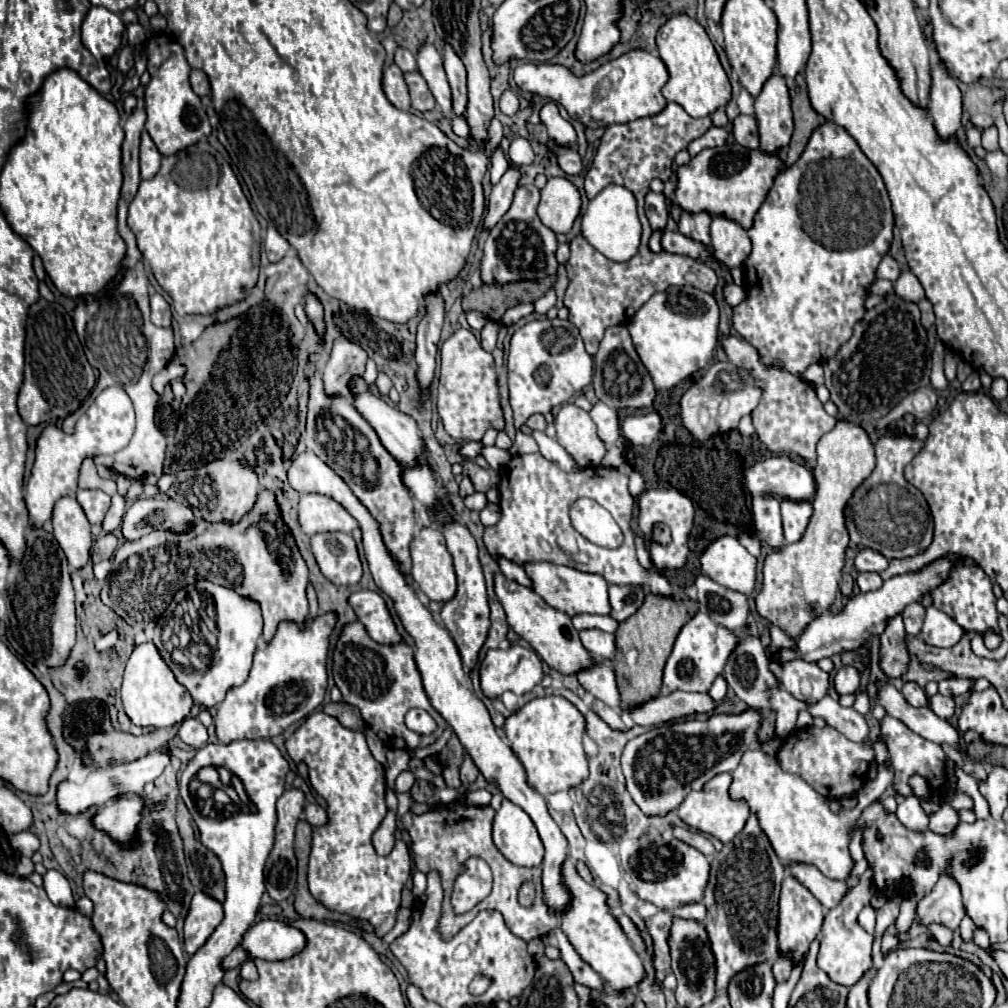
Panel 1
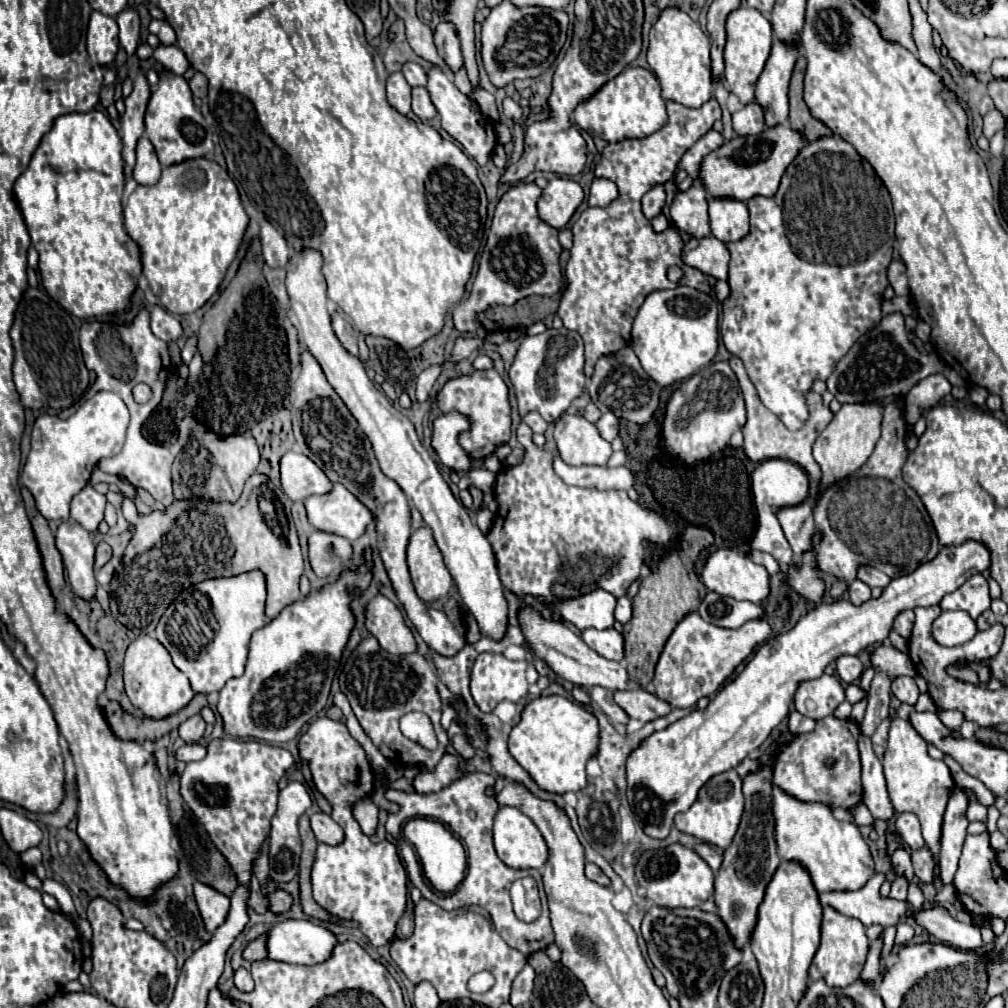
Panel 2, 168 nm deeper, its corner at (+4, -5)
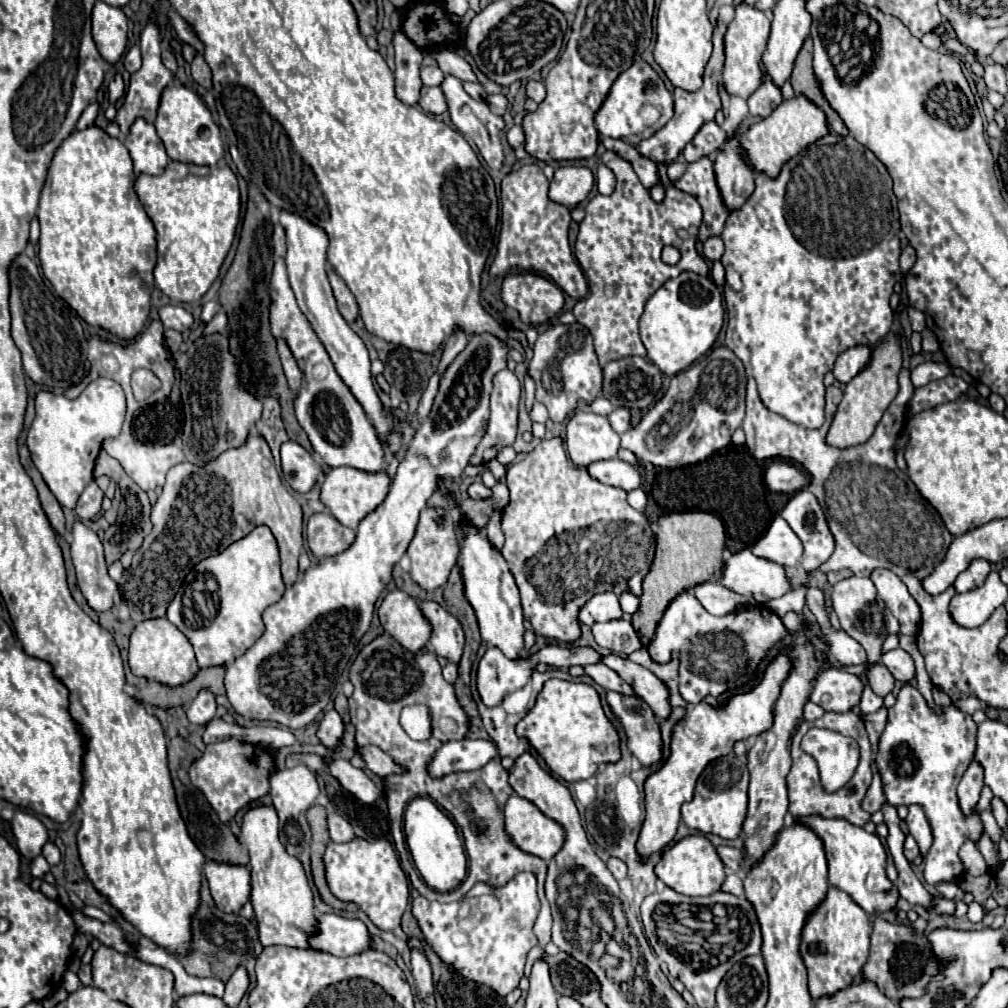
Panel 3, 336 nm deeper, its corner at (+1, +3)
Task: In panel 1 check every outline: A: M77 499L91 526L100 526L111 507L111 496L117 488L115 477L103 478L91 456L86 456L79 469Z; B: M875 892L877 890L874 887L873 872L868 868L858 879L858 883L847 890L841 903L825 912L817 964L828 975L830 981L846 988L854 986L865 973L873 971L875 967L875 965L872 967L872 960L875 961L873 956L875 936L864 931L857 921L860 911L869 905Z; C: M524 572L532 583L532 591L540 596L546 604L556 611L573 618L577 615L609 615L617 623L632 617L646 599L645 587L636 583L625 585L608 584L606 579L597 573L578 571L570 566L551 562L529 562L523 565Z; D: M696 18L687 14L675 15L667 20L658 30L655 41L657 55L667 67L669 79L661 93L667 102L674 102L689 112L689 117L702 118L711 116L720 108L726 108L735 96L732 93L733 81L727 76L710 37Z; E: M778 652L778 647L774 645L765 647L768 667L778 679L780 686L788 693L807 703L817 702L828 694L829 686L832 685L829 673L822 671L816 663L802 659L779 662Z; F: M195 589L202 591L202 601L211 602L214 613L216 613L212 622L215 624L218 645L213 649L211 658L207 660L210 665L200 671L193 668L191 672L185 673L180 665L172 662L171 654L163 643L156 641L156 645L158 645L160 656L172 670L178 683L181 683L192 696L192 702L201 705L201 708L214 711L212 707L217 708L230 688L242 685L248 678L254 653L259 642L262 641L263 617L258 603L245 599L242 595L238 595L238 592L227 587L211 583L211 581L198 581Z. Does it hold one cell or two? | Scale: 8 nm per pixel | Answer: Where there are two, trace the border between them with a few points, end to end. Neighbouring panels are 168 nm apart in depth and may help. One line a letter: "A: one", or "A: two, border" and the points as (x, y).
A: two, border (79, 489), (97, 488), (110, 496)
B: one
C: two, border (609, 584), (607, 586), (610, 606), (609, 613)
D: one
E: one
F: one

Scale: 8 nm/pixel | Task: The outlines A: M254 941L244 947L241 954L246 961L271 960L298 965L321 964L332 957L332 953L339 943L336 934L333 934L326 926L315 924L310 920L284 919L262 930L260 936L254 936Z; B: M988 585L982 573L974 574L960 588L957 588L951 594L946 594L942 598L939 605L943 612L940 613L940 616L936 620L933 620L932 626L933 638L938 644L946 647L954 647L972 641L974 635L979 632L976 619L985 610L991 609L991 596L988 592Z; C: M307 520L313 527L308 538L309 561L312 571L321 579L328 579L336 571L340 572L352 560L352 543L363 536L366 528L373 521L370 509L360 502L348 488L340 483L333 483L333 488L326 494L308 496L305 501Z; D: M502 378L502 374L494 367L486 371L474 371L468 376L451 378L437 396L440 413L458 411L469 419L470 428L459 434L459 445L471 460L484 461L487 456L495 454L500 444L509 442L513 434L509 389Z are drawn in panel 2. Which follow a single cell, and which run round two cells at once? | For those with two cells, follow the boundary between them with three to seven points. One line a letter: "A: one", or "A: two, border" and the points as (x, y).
A: two, border (266, 929), (266, 944), (267, 959)
B: two, border (943, 611), (947, 609), (962, 609), (975, 619)
C: two, border (313, 529), (337, 533), (351, 543)
D: one

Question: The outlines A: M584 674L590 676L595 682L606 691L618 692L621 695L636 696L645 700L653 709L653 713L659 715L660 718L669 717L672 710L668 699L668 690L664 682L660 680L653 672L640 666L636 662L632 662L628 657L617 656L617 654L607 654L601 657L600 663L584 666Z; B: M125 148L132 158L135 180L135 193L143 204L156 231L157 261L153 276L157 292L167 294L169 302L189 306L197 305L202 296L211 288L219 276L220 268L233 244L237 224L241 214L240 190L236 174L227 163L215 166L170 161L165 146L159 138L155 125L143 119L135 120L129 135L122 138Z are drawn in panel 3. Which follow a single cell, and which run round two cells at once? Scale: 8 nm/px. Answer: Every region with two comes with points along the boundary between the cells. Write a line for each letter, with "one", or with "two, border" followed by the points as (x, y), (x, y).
A: two, border (600, 663), (610, 667), (630, 686), (636, 695)
B: two, border (169, 160), (160, 174), (141, 173), (136, 176)

